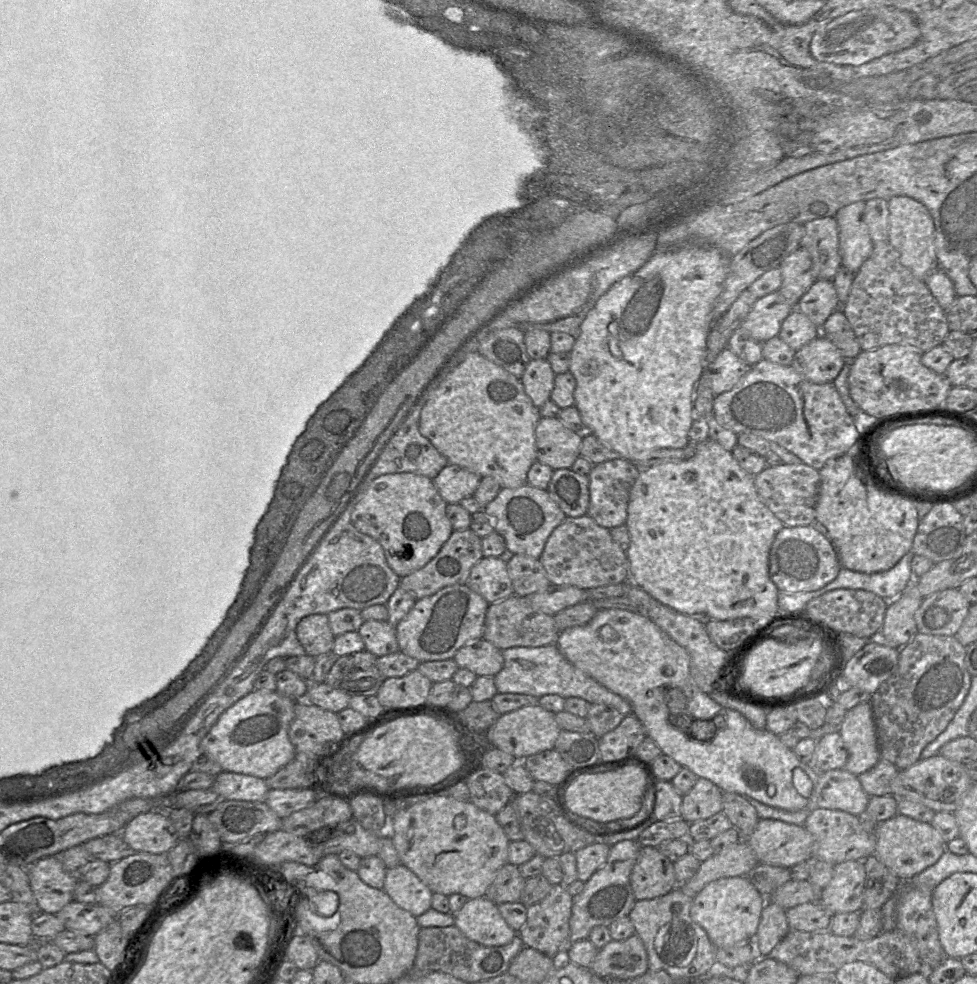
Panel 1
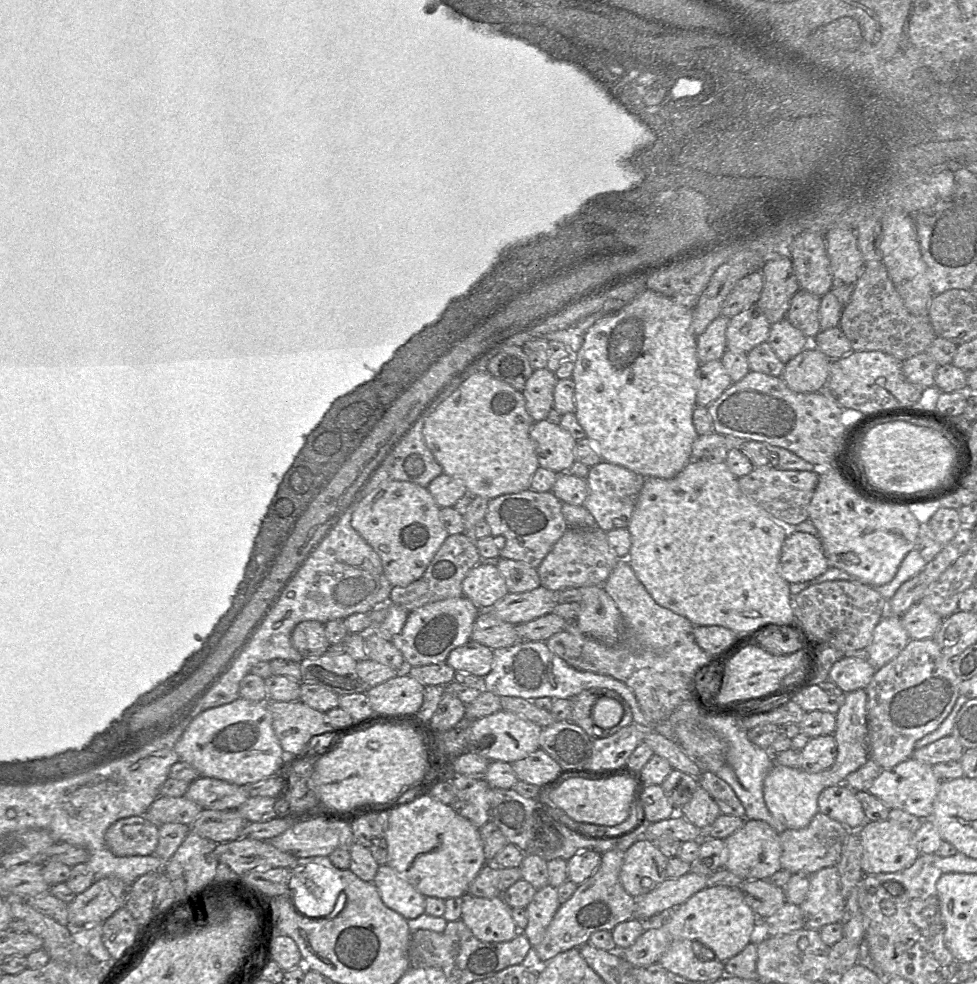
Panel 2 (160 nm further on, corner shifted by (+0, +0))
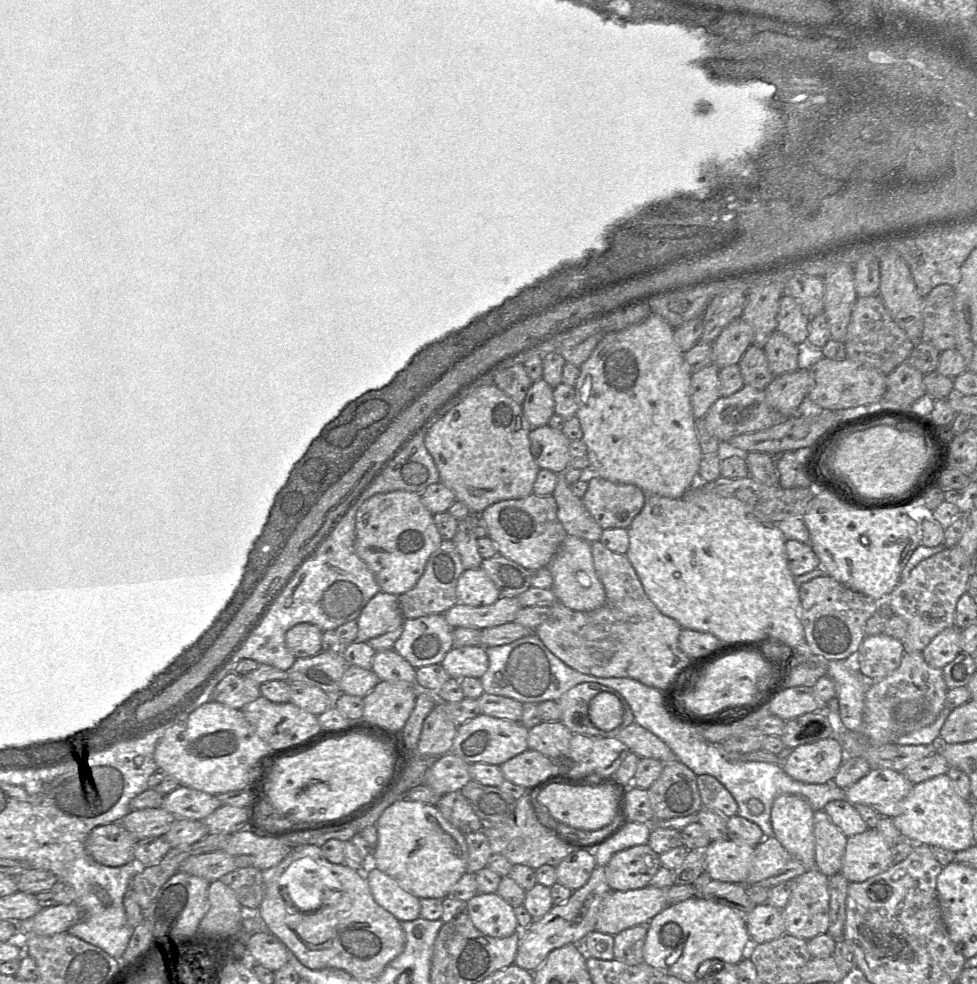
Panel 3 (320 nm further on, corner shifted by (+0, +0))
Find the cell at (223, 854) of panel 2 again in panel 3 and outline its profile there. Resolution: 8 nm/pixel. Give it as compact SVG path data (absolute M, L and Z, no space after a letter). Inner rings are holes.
M219 850L188 857L181 863L178 871L213 882L237 868L234 857Z

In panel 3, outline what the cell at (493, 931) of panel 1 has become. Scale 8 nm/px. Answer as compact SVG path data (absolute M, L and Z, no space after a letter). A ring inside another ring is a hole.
M478 893L466 902L474 926L487 936L504 938L518 929L514 908L498 893Z

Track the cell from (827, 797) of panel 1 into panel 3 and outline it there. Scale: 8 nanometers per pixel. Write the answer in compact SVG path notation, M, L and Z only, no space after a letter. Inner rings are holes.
M846 799L828 802L823 811L846 837L863 833L868 829L856 807Z

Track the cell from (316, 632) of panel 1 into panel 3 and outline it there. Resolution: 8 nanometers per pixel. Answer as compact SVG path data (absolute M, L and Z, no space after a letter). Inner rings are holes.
M300 623L287 631L285 644L296 659L313 657L322 651L322 634L315 625Z

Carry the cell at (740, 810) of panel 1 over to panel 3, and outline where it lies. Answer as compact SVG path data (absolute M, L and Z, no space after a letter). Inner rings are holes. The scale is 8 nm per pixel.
M708 774L698 775L697 786L704 807L720 811L726 818L737 815L738 805L735 799L715 777Z

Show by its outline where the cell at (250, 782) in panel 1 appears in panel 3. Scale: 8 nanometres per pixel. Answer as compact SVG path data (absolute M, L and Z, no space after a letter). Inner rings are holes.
M178 786L164 797L162 808L176 819L204 820L222 806L216 795L187 786Z

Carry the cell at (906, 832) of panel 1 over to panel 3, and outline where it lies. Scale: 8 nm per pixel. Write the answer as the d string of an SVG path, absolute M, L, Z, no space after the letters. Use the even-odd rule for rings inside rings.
M875 828L848 837L839 873L855 883L886 871L892 865L892 846Z

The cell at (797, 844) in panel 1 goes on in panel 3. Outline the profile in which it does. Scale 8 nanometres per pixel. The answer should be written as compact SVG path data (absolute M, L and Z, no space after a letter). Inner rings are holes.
M728 838L711 841L704 849L705 873L717 881L745 884L754 847Z

